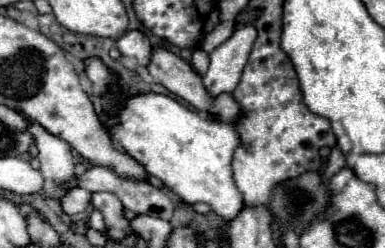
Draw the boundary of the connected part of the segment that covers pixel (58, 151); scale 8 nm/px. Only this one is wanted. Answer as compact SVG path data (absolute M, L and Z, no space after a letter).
M30 121L26 131L34 137L34 143L38 147L38 159L42 165L40 173L44 175L42 195L60 199L66 189L60 187L60 191L56 191L56 183L60 183L60 179L72 179L74 175L74 157L70 153L70 145L64 143L60 137L48 133L36 121Z

